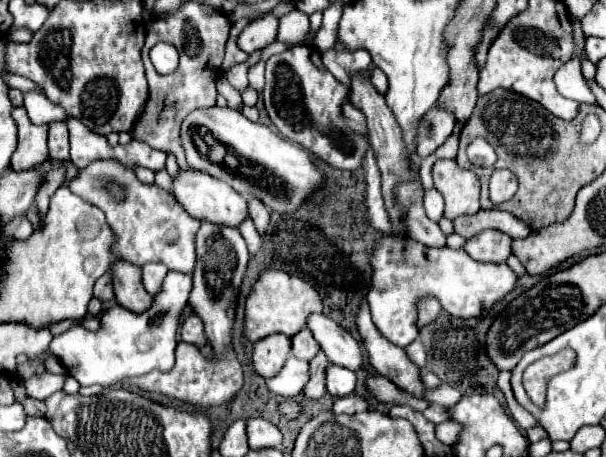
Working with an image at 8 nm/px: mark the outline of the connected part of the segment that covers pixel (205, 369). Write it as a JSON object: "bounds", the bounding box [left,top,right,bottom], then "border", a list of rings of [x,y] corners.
{"bounds":[125,222,249,406],"border":[[[207,222],[201,224],[197,234],[197,266],[193,272],[193,290],[187,300],[187,308],[197,314],[205,324],[205,338],[213,350],[211,358],[205,358],[195,344],[180,341],[175,350],[175,366],[169,372],[151,372],[139,378],[131,378],[125,384],[135,384],[149,392],[163,392],[179,402],[197,406],[219,406],[231,400],[243,386],[243,368],[233,350],[233,322],[235,300],[243,284],[249,254],[247,244],[239,230],[223,230]]]}

